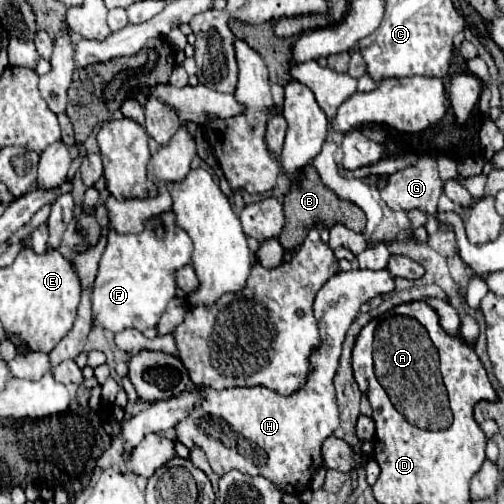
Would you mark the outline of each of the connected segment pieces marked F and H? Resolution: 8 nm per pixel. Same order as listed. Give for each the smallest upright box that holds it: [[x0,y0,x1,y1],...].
[[92,211,192,333],[176,269,394,495]]

